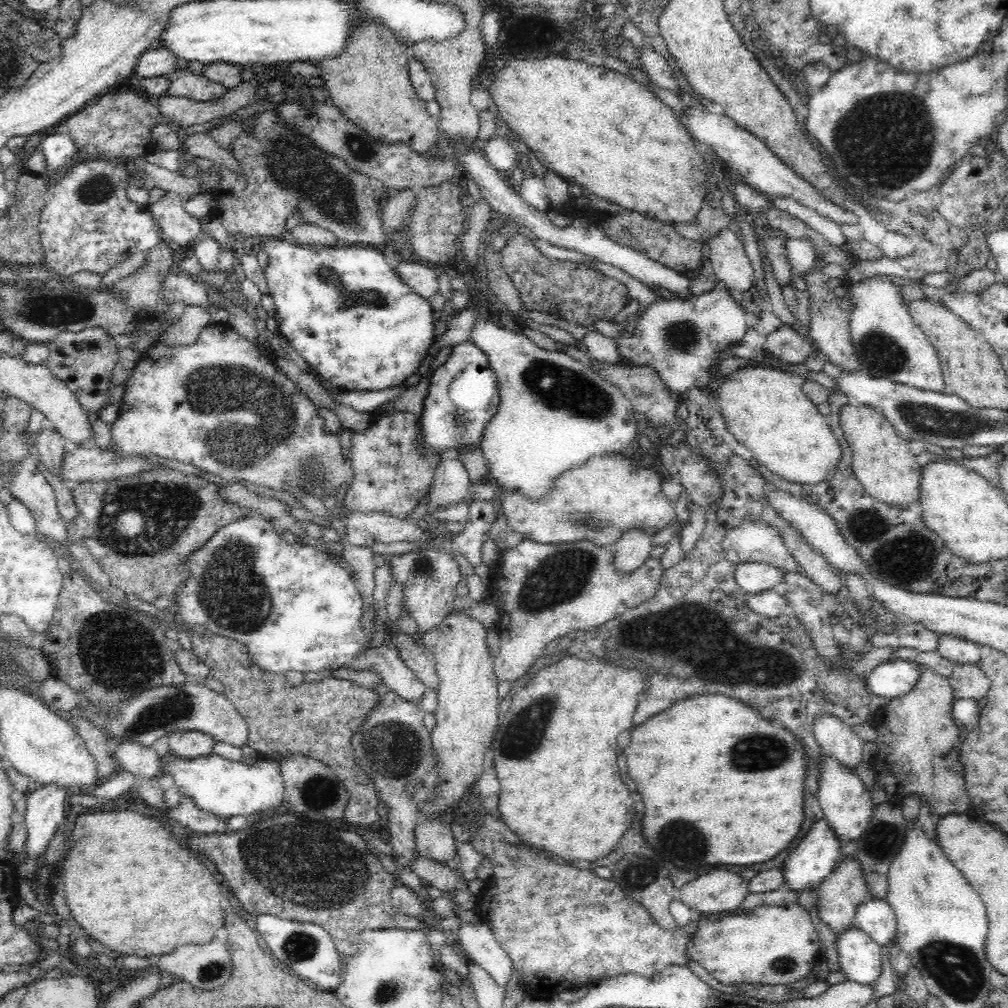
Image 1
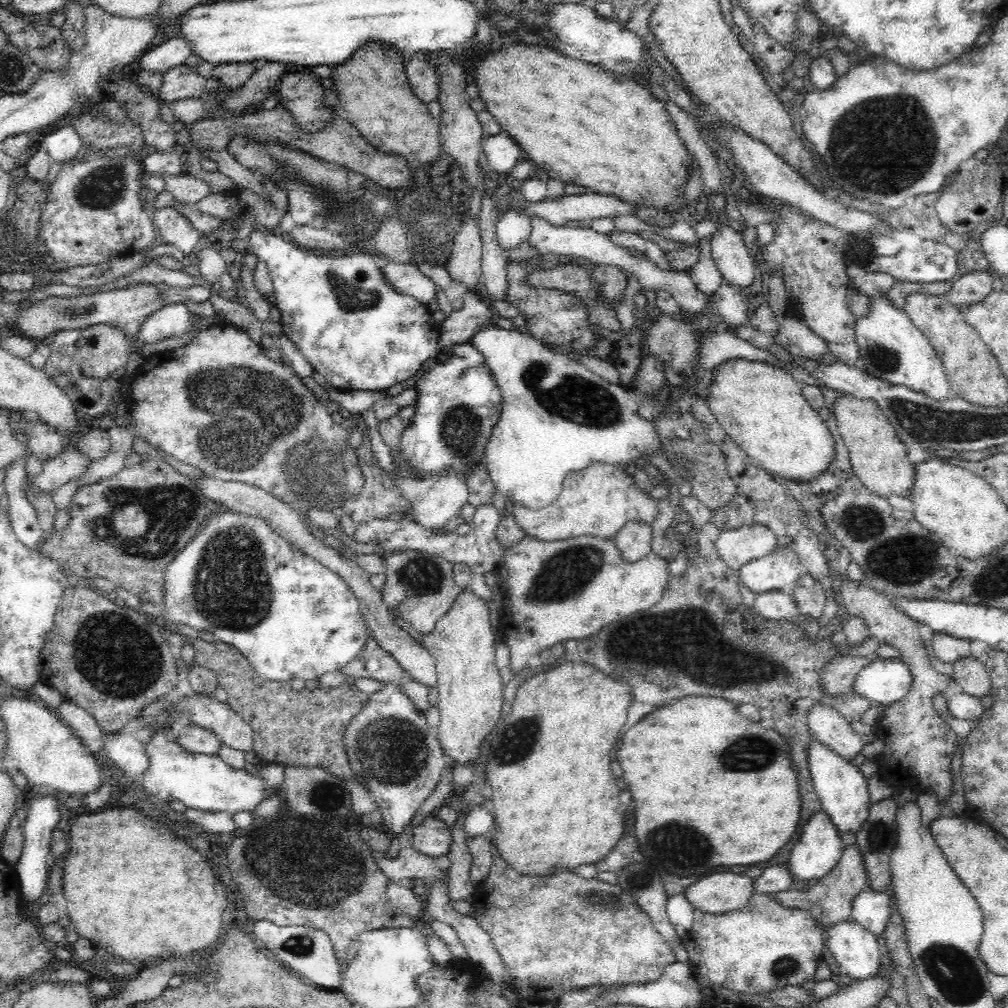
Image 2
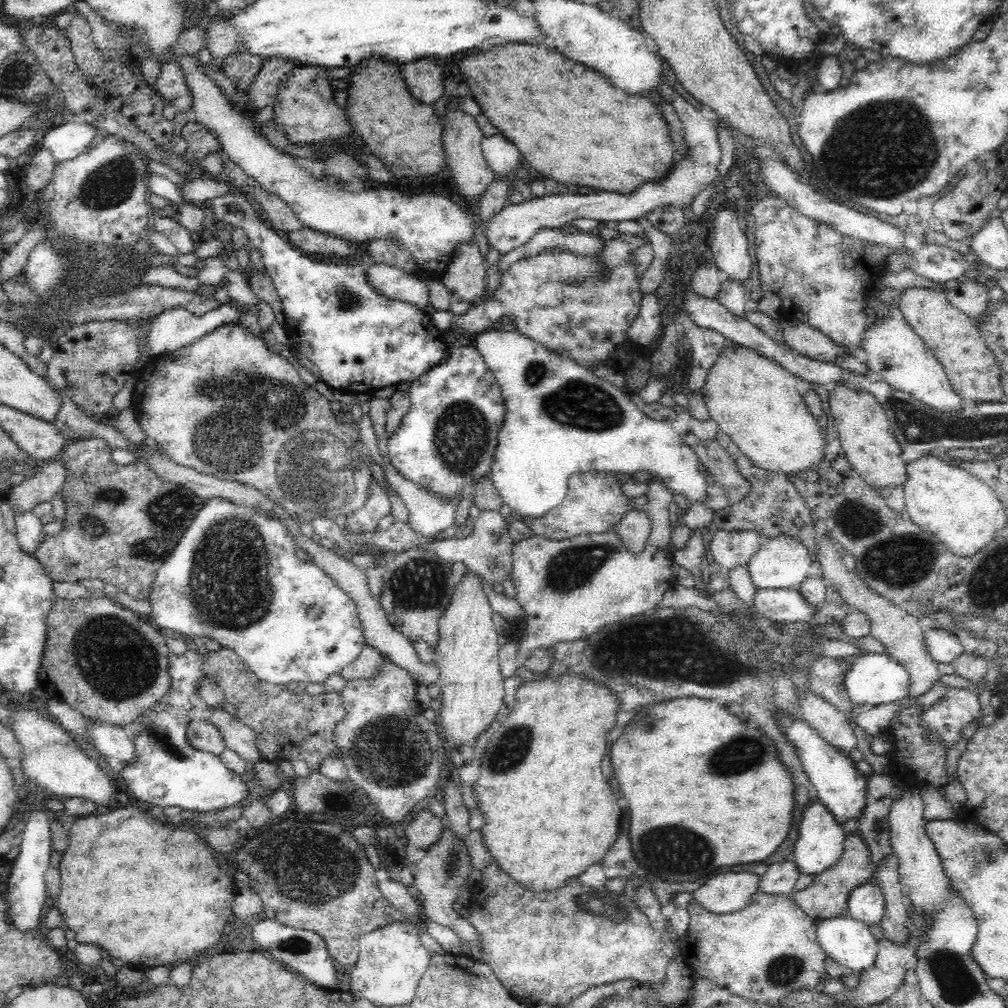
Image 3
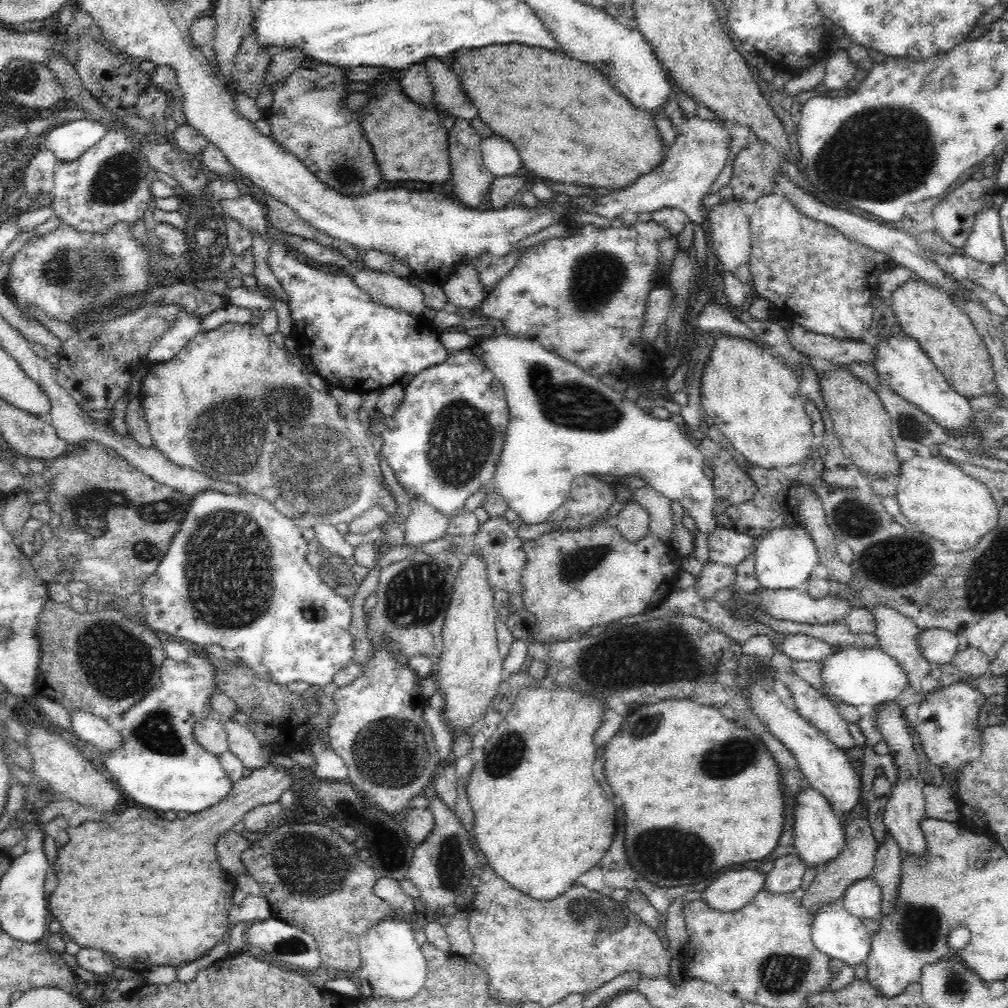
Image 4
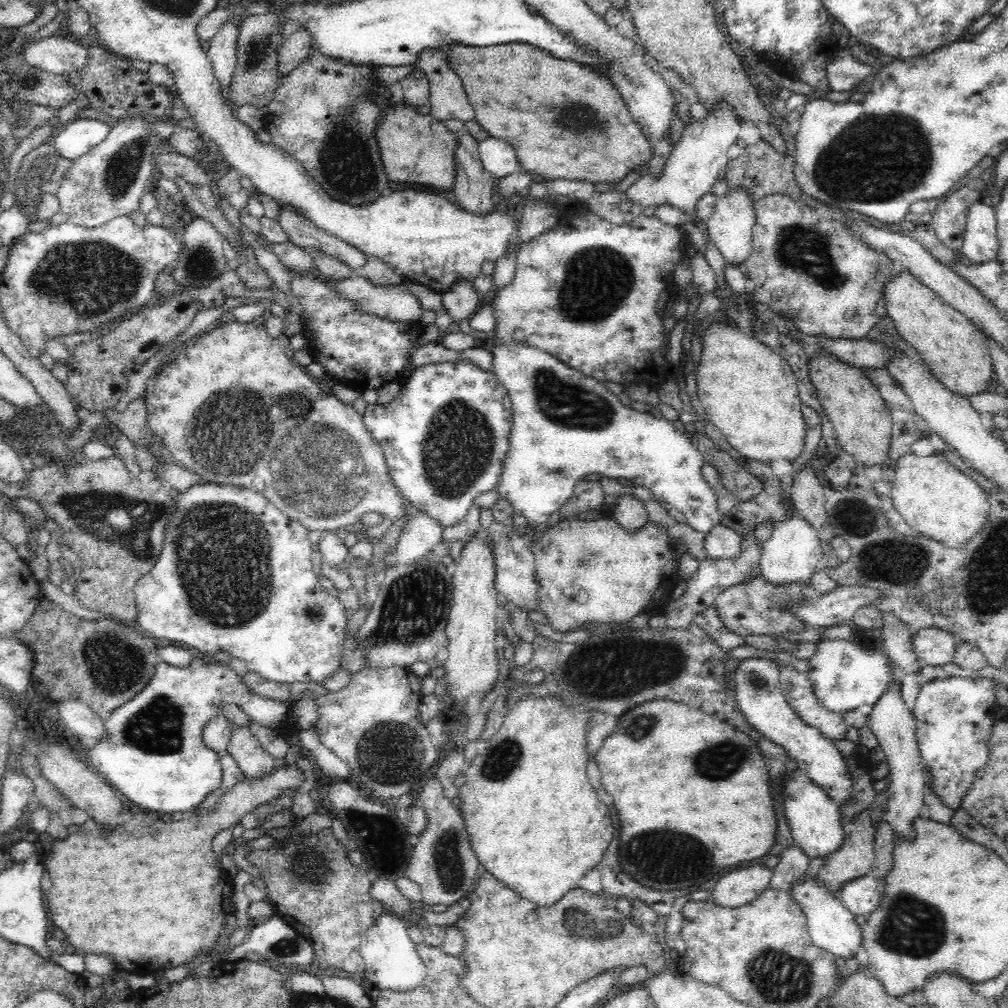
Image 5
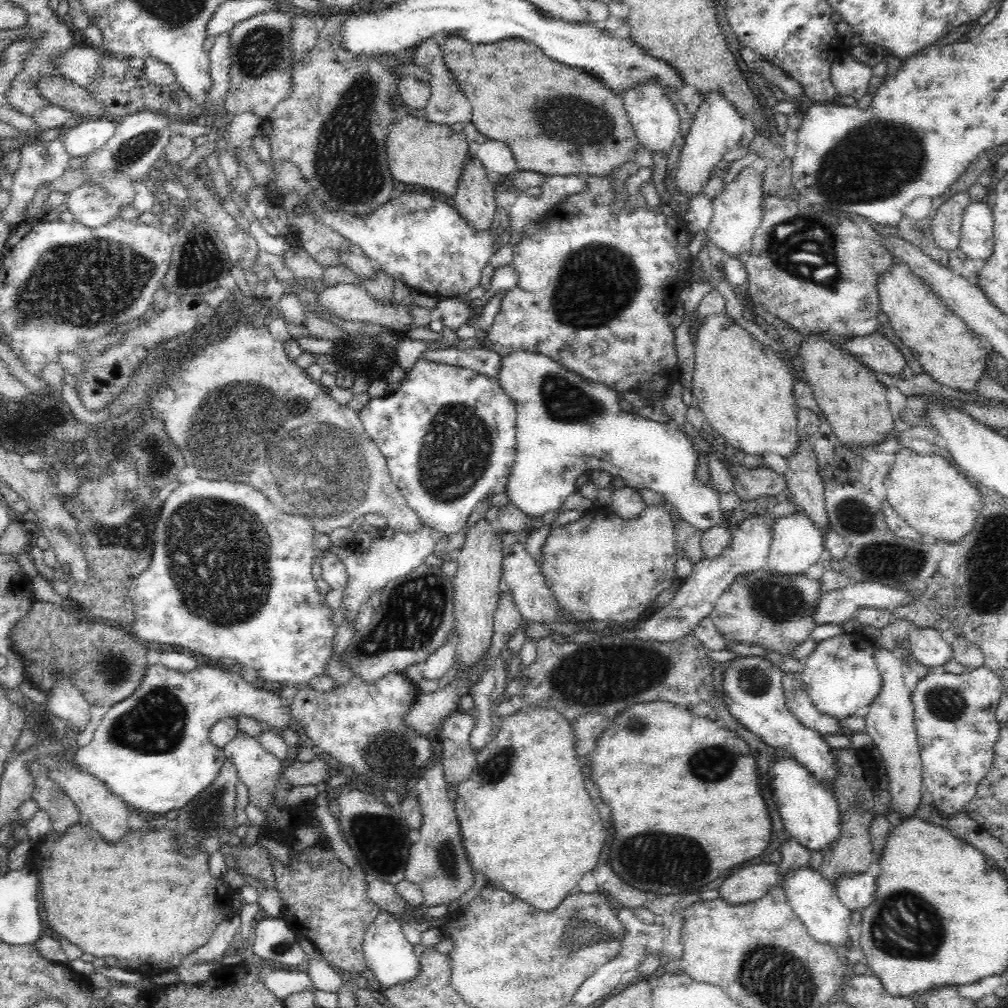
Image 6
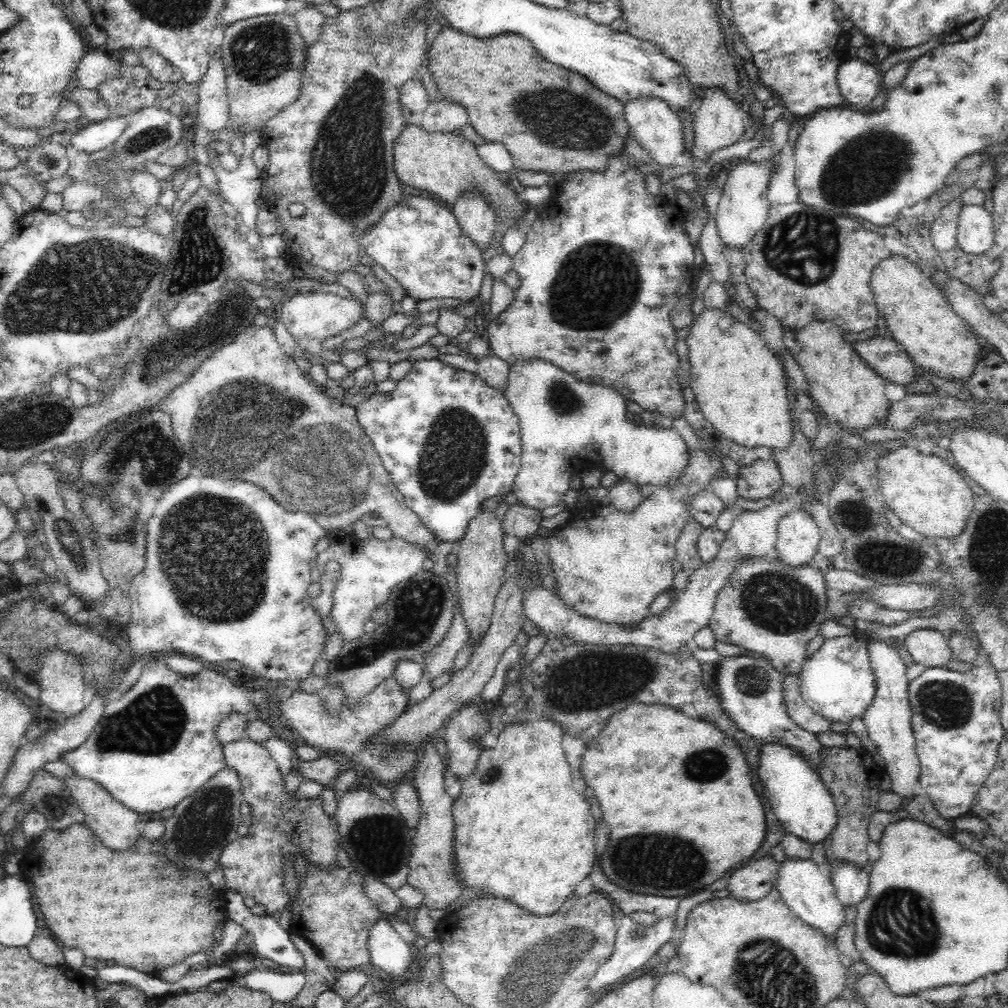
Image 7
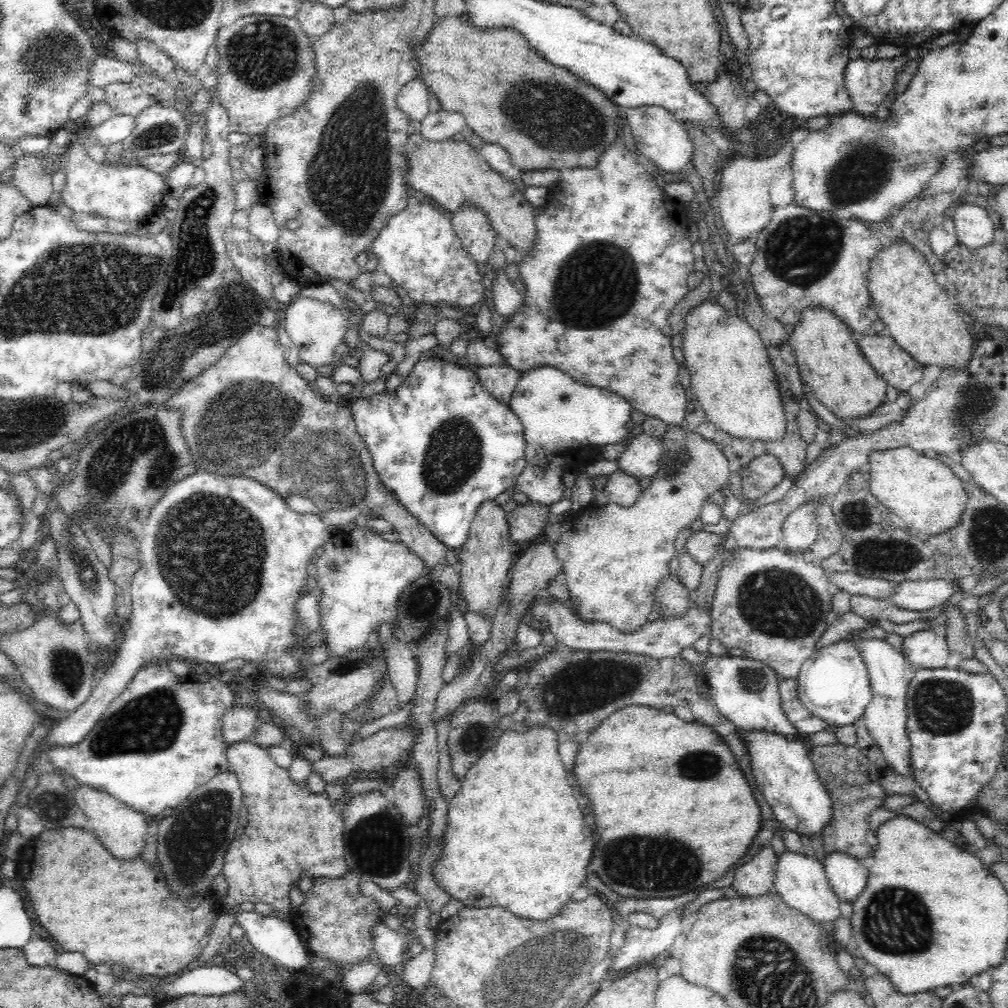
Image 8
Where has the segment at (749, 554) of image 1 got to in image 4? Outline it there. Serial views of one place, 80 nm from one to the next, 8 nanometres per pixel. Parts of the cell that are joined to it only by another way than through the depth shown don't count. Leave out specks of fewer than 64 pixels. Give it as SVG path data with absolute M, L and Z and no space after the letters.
M716 527L708 537L709 561L726 566L737 566L752 552L753 538Z

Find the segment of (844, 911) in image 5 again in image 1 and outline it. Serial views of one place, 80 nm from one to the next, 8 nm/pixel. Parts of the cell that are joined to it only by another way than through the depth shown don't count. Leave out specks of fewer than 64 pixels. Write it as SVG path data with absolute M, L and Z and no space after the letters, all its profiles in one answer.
M850 927L835 941L841 972L848 981L872 984L880 977L882 947L858 927Z

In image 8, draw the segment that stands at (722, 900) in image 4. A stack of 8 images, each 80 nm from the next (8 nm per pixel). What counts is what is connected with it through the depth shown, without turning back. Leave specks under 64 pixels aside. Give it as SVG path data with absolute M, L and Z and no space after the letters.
M770 844L760 846L760 850L750 860L735 870L732 888L742 897L756 897L774 889L778 856Z

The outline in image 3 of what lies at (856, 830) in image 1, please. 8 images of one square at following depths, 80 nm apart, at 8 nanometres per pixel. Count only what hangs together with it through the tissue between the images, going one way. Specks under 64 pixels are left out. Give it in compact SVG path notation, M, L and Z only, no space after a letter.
M780 718L778 725L784 736L798 750L800 764L808 775L808 780L817 790L817 797L832 813L836 822L843 823L856 818L864 808L867 799L867 776L862 775L850 755L834 748L826 742L807 722L801 718Z

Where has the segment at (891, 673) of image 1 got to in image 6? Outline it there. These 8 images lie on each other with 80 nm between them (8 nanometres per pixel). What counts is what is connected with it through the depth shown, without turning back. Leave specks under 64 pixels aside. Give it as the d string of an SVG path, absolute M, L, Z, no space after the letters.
M860 632L844 633L820 641L816 650L803 662L799 673L802 687L822 714L838 720L847 719L862 706L872 704L880 692L882 677L876 669L875 647Z

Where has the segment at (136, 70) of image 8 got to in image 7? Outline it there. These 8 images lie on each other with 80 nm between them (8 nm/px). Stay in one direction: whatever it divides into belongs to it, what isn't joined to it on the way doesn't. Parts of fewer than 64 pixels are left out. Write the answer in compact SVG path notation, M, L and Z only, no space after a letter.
M105 49L90 51L81 58L76 75L80 87L96 90L102 82L122 76L122 64Z

